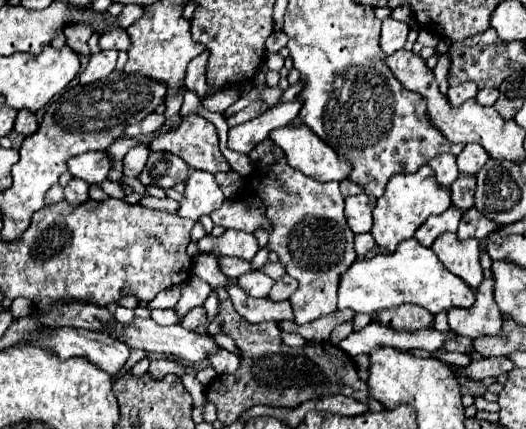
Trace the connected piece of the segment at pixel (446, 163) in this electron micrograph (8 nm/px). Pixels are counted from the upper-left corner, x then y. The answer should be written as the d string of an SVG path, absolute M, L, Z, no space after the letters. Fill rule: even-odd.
M438 154L438 158L432 158L428 162L428 166L434 168L434 174L440 186L450 186L460 174L454 154Z

